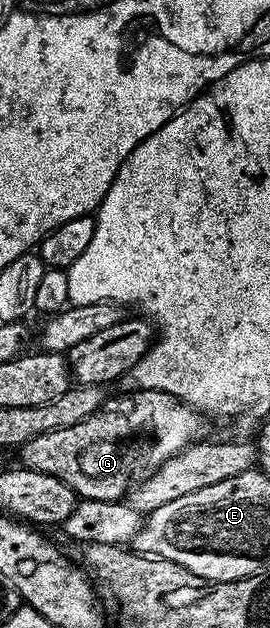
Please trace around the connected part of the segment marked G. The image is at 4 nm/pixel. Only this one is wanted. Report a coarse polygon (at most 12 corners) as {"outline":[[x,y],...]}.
{"outline":[[140,389],[31,437],[20,466],[124,500],[198,442],[202,412]]}

